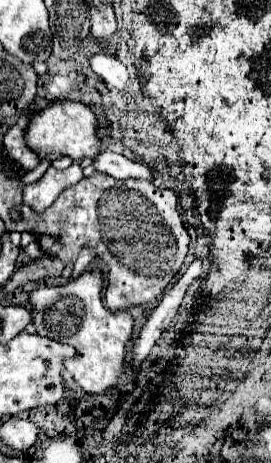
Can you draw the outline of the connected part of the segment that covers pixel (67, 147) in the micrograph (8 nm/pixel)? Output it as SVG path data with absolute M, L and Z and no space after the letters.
M60 99L44 109L40 109L38 113L34 113L34 117L30 119L28 127L26 127L26 145L38 155L40 161L48 159L48 161L56 161L62 157L70 157L70 159L82 159L82 157L96 157L96 153L100 153L100 145L102 141L96 135L96 117L92 115L92 111L78 101L70 101L70 99Z

